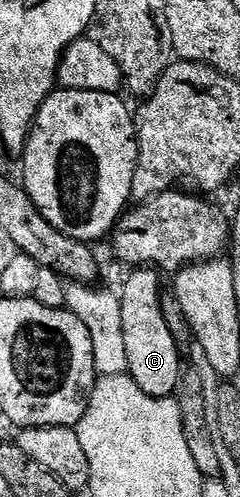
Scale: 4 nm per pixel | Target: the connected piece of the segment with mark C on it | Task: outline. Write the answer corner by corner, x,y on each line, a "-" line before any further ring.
136,267
131,270
132,273
128,277
128,282
124,285
124,293
121,292
119,294
120,306
122,307
122,335
126,339
126,343
124,344
122,350
122,356
128,360
128,369
126,368
127,376
132,377
134,379
134,383
138,383
138,387
142,387
142,391
146,391
146,395
150,395
151,397
171,397
173,394
177,392
180,388
180,379
182,376
182,368
180,369
180,355
182,359
182,349
180,353
180,349
176,346
176,337
172,334
172,329
168,326
168,321
164,318
164,313
160,310
160,277
161,274
157,272
155,268
152,267

